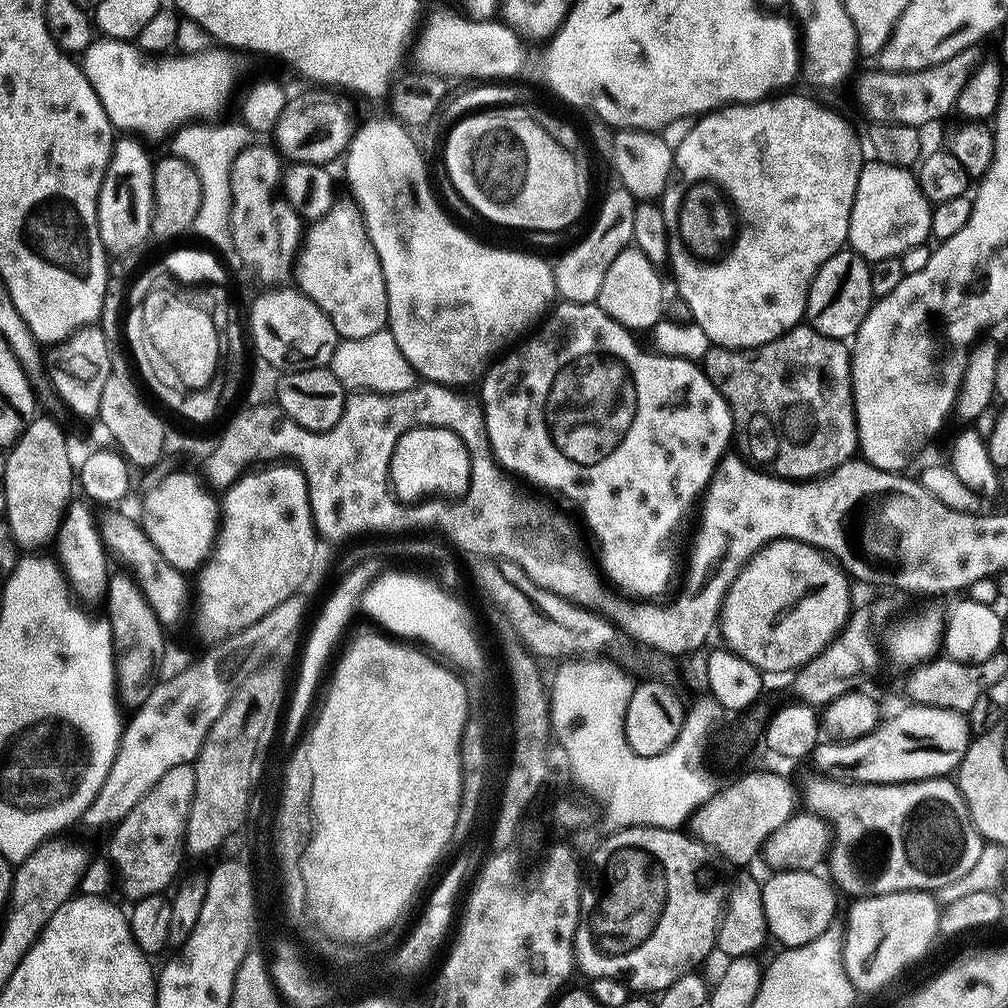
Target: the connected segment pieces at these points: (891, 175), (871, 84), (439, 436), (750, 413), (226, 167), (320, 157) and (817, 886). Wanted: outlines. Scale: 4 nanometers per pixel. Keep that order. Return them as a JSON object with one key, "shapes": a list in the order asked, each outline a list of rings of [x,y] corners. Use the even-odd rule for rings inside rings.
{"shapes":[[[[871,163],[860,169],[847,243],[865,258],[901,257],[906,248],[923,244],[932,236],[933,205],[924,197],[919,179],[909,169]]],[[[967,48],[954,54],[954,58],[946,58],[946,62],[938,62],[932,68],[913,72],[864,72],[860,77],[855,77],[856,100],[861,110],[869,116],[869,121],[878,124],[905,124],[923,129],[924,124],[932,124],[955,109],[958,94],[962,94],[978,63],[978,56],[974,53],[972,48]]],[[[412,428],[394,446],[388,467],[390,487],[401,502],[424,502],[429,498],[459,498],[472,481],[468,448],[448,428]]],[[[797,326],[759,348],[709,347],[702,367],[728,403],[735,439],[740,439],[743,451],[757,465],[767,466],[777,476],[803,482],[832,472],[857,455],[852,357],[845,341],[830,338],[811,326]]],[[[212,124],[185,125],[176,130],[171,137],[171,155],[182,158],[194,168],[202,183],[202,202],[195,216],[193,233],[210,242],[217,251],[233,249],[232,222],[232,191],[230,190],[230,174],[233,170],[234,158],[255,143],[256,134],[246,124],[224,124],[212,127]]],[[[312,90],[287,101],[277,118],[274,135],[275,147],[281,157],[298,164],[331,165],[335,156],[343,157],[354,135],[352,104],[344,94],[332,90]],[[336,95],[336,96],[335,96]],[[345,96],[345,97],[344,97]]],[[[819,871],[811,872],[777,872],[769,875],[769,880],[763,881],[762,902],[766,910],[766,922],[771,939],[777,940],[784,948],[797,948],[806,946],[806,942],[814,942],[818,934],[822,934],[837,919],[836,916],[836,896],[838,892],[835,887],[823,875],[820,877]]]]}

